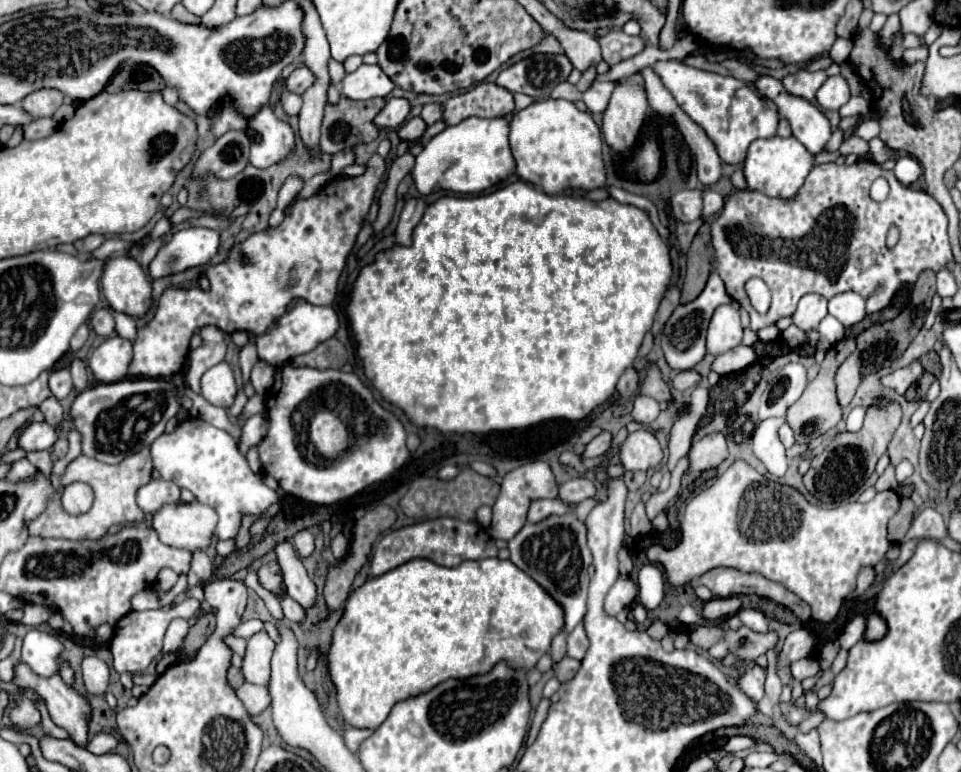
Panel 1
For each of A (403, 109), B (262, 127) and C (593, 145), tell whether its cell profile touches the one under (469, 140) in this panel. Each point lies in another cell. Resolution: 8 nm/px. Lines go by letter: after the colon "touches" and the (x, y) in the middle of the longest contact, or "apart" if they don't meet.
A: apart
B: apart
C: touches (509, 145)

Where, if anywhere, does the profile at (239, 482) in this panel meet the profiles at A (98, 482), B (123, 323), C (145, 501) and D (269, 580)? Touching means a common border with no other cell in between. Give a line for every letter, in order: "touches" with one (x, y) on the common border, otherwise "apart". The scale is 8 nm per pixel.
A: touches (151, 458)
B: apart
C: touches (171, 481)
D: apart

